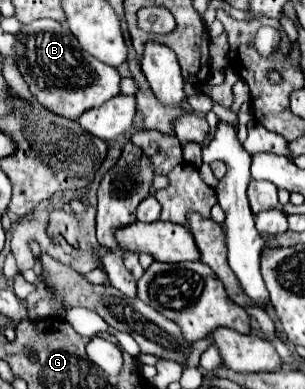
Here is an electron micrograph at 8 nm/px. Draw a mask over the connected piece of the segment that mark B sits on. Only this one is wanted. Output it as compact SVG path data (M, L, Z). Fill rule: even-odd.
M38 19L24 25L16 35L16 53L18 69L30 91L38 103L56 115L78 119L84 111L100 107L108 99L120 95L120 73L96 57L82 53L72 31L54 19Z

